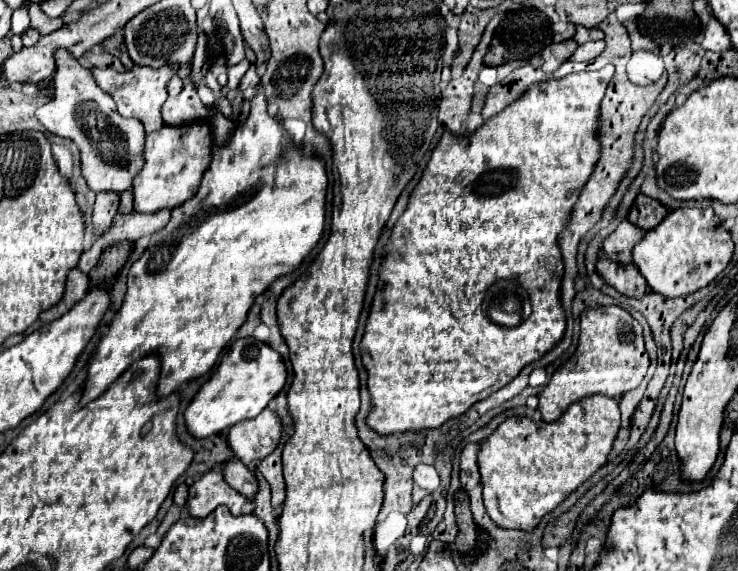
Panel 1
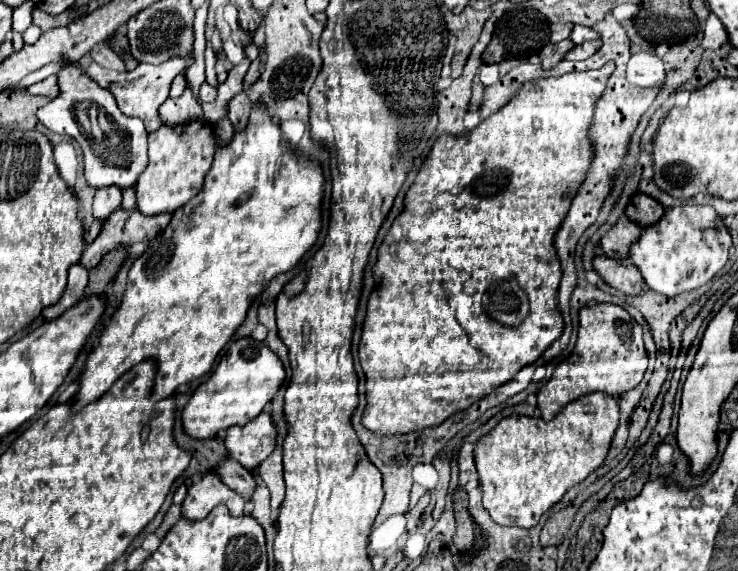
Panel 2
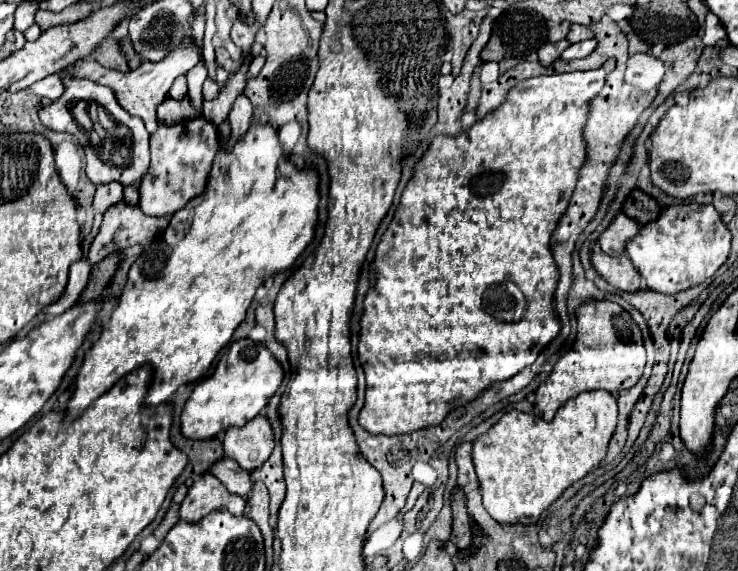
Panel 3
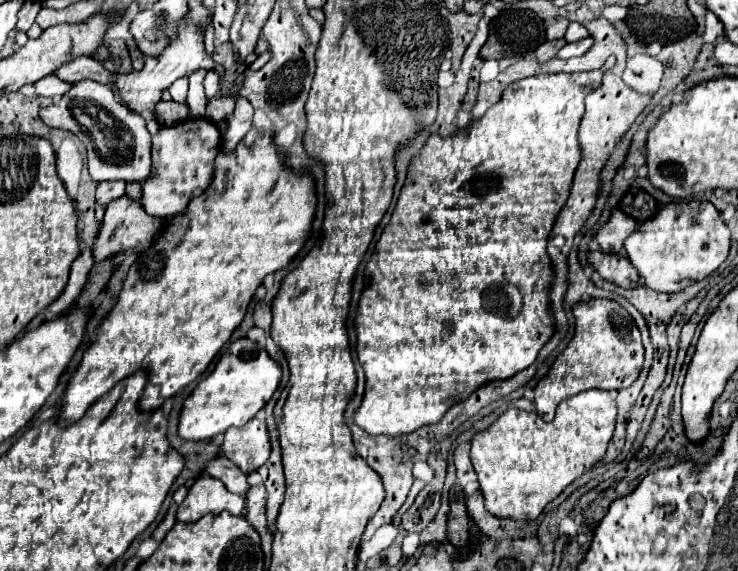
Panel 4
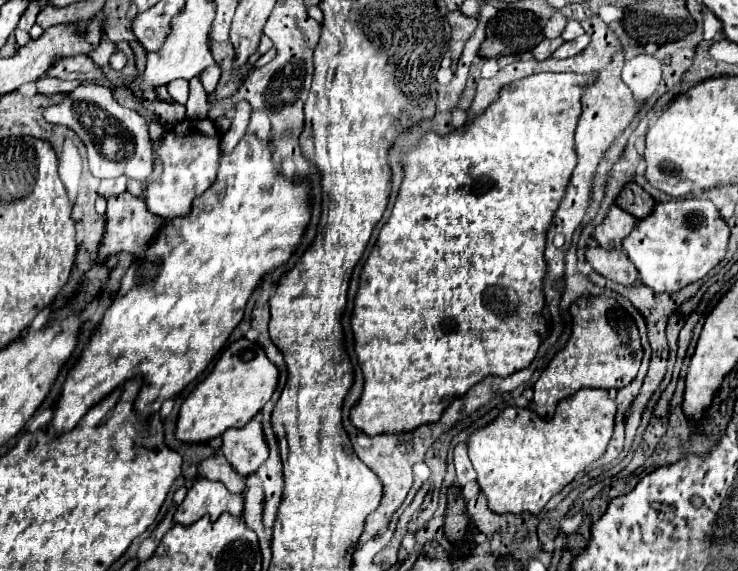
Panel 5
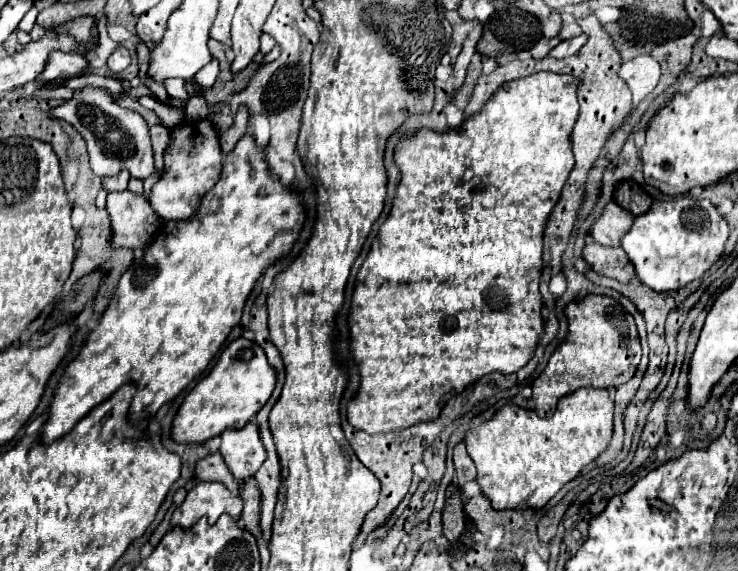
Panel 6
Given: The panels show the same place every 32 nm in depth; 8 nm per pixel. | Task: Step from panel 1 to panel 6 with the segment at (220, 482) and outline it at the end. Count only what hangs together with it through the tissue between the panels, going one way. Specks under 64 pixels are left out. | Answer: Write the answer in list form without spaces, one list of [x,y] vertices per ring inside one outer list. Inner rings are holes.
[[[198,484],[188,494],[186,500],[174,510],[172,526],[190,528],[200,518],[208,518],[208,522],[216,522],[222,514],[232,518],[240,518],[242,500],[238,494],[228,492],[222,484]]]

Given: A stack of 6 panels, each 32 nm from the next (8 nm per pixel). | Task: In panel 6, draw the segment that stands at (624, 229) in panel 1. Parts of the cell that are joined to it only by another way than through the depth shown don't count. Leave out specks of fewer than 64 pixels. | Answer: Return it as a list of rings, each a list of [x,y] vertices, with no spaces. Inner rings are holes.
[[[608,202],[604,212],[600,214],[600,218],[592,224],[590,236],[594,238],[594,242],[598,242],[602,246],[618,246],[620,236],[624,236],[624,232],[628,232],[632,220],[634,220],[634,216],[628,210],[620,208],[616,202]]]

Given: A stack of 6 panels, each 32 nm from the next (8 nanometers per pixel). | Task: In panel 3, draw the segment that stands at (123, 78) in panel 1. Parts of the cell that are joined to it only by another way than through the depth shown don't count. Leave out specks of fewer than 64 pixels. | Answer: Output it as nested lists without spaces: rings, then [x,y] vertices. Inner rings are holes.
[[[188,34],[174,50],[168,52],[168,56],[164,56],[160,62],[142,62],[142,66],[138,70],[132,72],[118,72],[118,70],[108,70],[104,66],[100,66],[96,60],[76,60],[72,66],[60,70],[62,78],[88,78],[88,80],[96,80],[98,84],[104,84],[108,88],[114,90],[118,102],[122,104],[124,110],[128,110],[134,116],[140,116],[146,124],[146,130],[150,134],[156,132],[156,128],[160,126],[160,122],[156,120],[156,108],[160,102],[164,102],[172,82],[178,76],[184,76],[188,70],[192,70],[196,64],[206,64],[202,50],[196,46],[196,38],[192,34]]]

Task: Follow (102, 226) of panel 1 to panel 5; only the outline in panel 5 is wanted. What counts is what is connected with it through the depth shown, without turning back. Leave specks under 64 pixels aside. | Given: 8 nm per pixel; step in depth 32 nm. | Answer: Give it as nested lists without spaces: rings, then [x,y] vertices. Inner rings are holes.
[[[126,176],[110,178],[110,180],[102,180],[102,182],[100,182],[98,192],[100,192],[100,194],[104,194],[104,196],[108,198],[108,196],[112,196],[112,194],[124,192],[124,190],[126,190],[126,182],[128,182],[128,178],[126,178]]]

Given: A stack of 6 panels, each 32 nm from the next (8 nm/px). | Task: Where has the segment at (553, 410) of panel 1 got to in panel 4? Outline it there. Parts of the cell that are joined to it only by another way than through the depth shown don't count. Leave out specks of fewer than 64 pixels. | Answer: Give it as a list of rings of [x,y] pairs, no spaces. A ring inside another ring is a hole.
[[[590,298],[590,300],[574,304],[572,314],[574,314],[576,322],[574,322],[574,336],[572,336],[570,344],[566,346],[566,350],[562,350],[556,356],[548,374],[544,378],[540,378],[540,382],[534,388],[534,394],[536,394],[534,406],[536,406],[536,412],[540,414],[542,420],[552,420],[558,404],[562,400],[578,394],[580,390],[590,390],[590,388],[622,390],[622,388],[628,388],[638,378],[638,372],[640,372],[642,362],[644,362],[644,346],[642,346],[642,340],[640,340],[640,332],[634,324],[632,316],[616,300]]]

